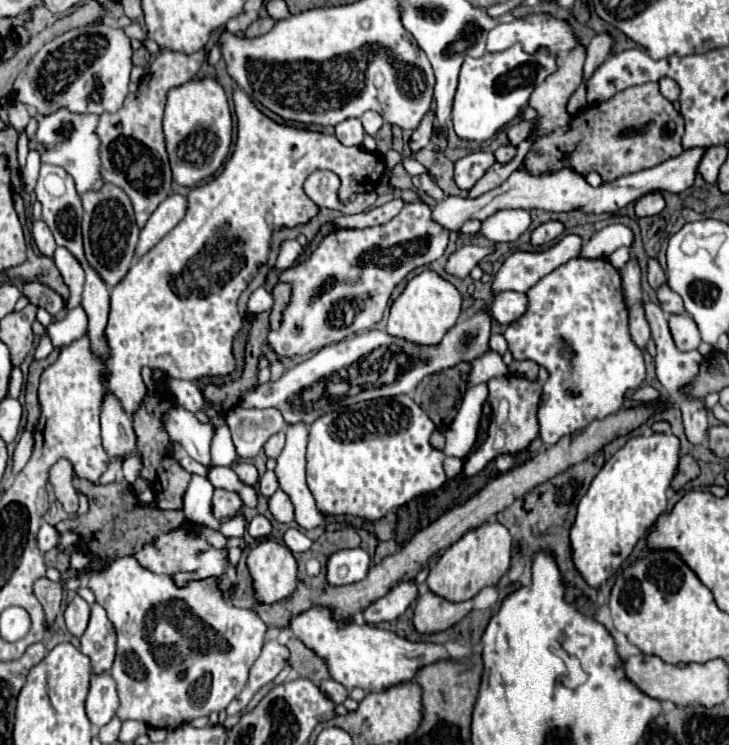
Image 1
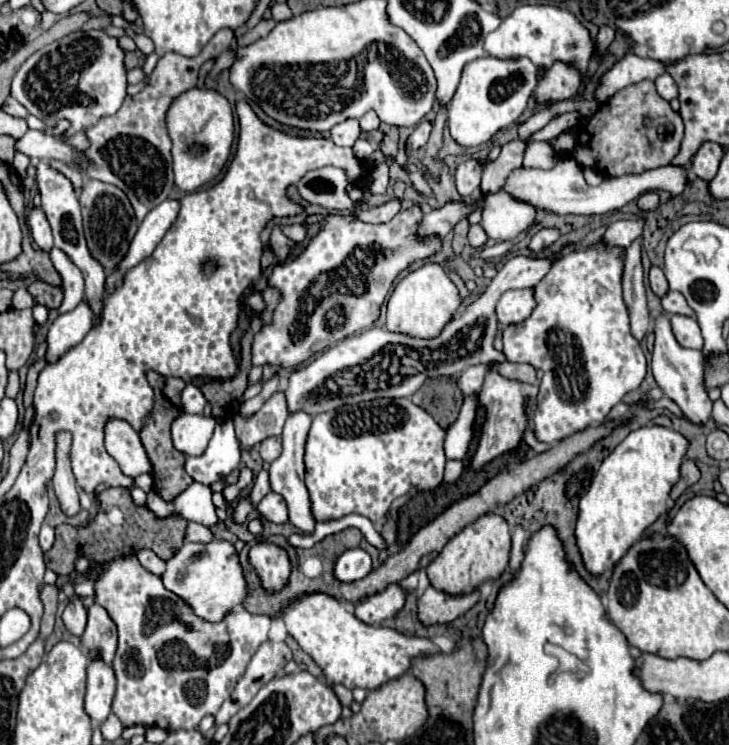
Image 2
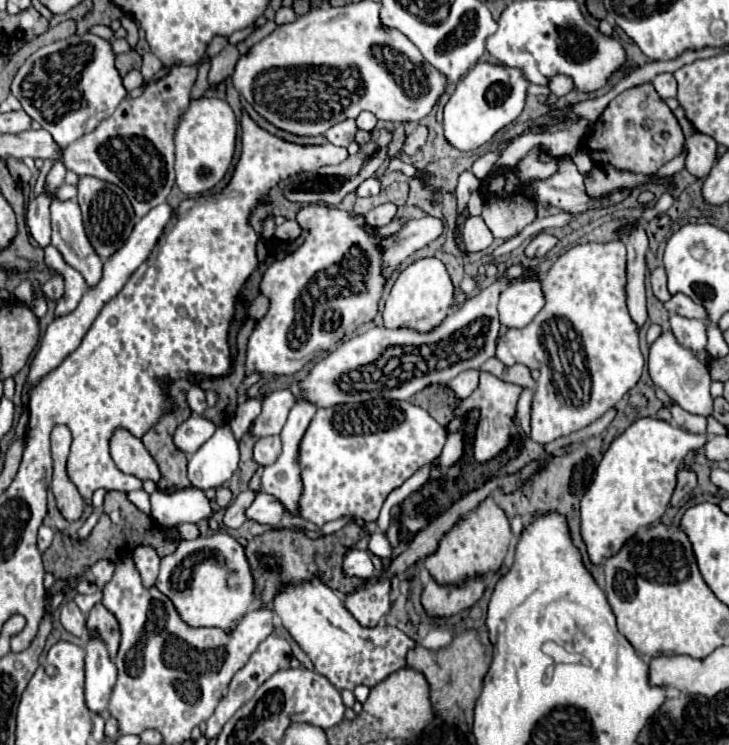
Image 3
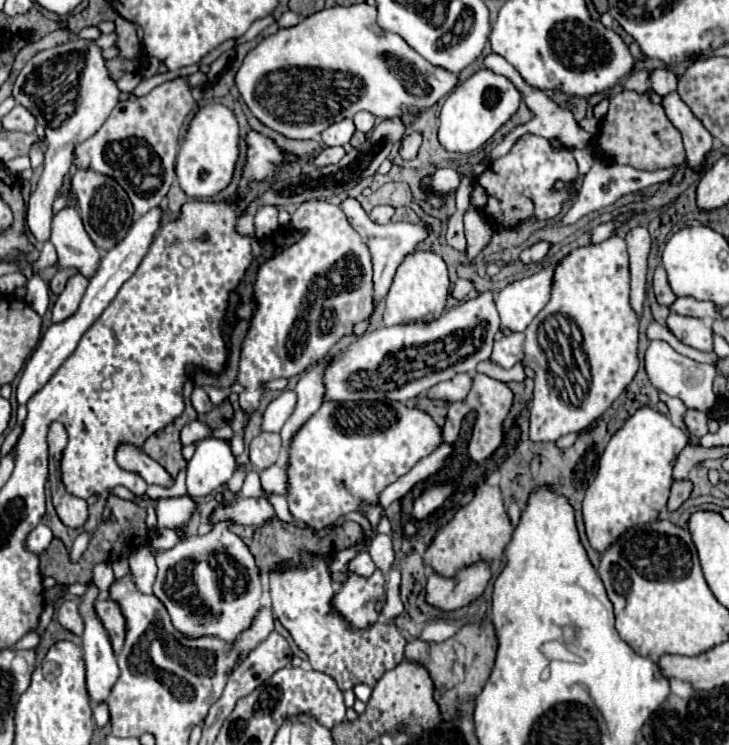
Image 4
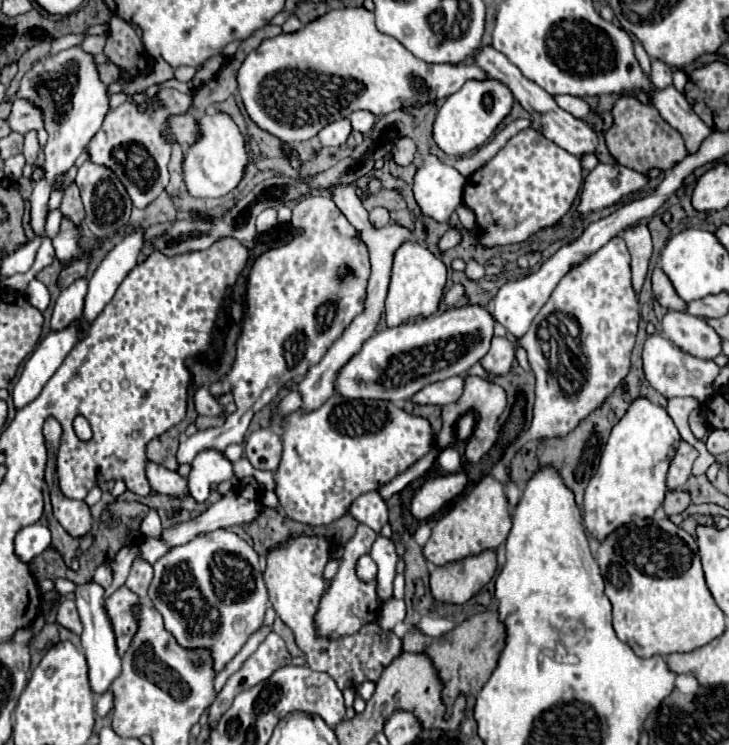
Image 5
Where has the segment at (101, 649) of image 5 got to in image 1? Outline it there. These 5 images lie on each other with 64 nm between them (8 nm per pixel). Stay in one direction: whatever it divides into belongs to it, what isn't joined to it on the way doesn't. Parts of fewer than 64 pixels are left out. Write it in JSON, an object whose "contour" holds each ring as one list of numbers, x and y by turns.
{"contour":[[110,672,94,674,90,678,90,690,86,698,86,714,94,726,104,726,112,720,118,710,118,696,116,696,116,682]]}

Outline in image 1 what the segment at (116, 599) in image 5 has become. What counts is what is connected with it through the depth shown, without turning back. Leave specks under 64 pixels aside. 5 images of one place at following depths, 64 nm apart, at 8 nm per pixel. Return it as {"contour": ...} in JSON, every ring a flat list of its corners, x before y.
{"contour":[[92,604,90,622,80,642,80,650,90,658,94,672,108,672,112,668,116,656,116,632,102,606]]}

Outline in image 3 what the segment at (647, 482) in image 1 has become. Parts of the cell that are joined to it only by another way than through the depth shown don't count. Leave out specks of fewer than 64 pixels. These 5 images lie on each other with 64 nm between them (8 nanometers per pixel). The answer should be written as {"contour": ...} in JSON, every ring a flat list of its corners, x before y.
{"contour":[[652,416,634,420,612,440,598,464,596,478,580,504,582,538,594,564,602,564,606,558,614,556,640,526,660,520,674,492,676,472,682,458,690,450,706,446,706,442,706,436,694,436]]}

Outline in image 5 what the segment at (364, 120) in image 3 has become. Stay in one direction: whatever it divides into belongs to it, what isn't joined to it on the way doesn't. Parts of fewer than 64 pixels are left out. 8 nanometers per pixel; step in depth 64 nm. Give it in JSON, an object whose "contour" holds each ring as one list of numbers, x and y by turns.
{"contour":[[366,110,352,112,352,114,348,116,348,120,350,120,350,124,352,124,352,130,356,130,356,132,360,132,360,134,368,134,368,132,374,128,374,124,376,124,376,116,370,114,370,112,366,112]]}

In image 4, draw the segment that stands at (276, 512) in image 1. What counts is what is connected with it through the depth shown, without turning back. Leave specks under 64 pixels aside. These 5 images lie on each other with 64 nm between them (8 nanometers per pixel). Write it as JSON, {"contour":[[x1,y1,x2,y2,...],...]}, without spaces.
{"contour":[[236,496,236,500,216,506,208,520,210,520,210,524,218,524,222,520,232,520,234,524,260,526,274,516,276,516,274,508,270,506,270,502,264,496,260,496,260,498]]}

